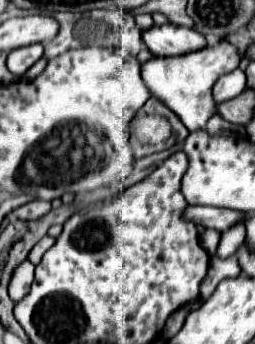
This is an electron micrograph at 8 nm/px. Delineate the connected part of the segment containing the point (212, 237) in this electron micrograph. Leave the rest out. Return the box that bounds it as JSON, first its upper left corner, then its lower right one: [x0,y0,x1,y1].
[200,229,220,255]

